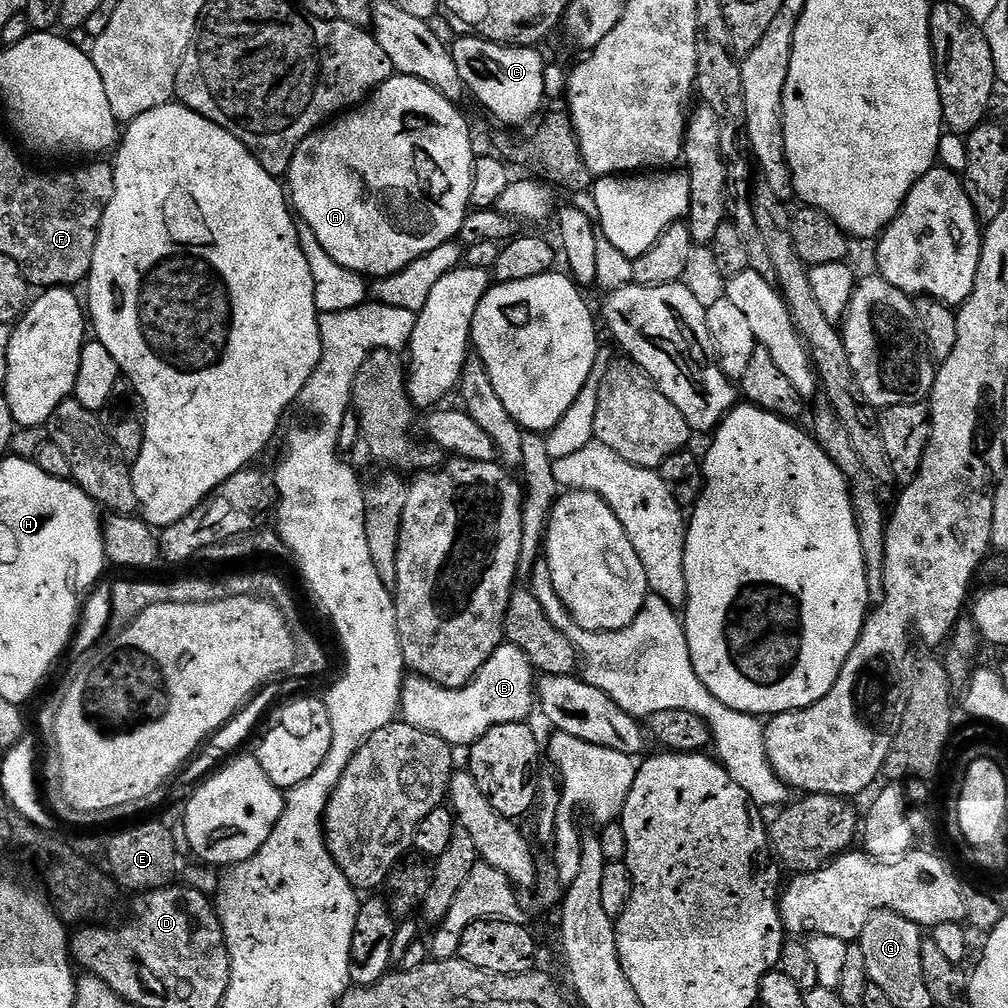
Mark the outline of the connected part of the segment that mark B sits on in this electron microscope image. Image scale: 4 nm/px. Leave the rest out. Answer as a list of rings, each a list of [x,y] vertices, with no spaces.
[[[505,642],[498,645],[464,688],[443,688],[425,676],[409,675],[400,691],[399,715],[403,723],[426,730],[448,744],[471,746],[494,726],[527,721],[538,704],[537,683],[537,673],[526,654]]]

